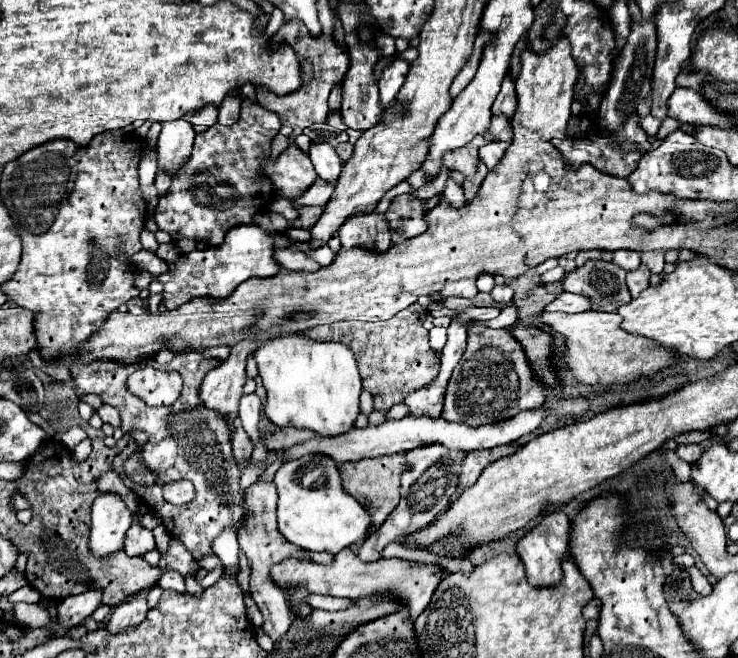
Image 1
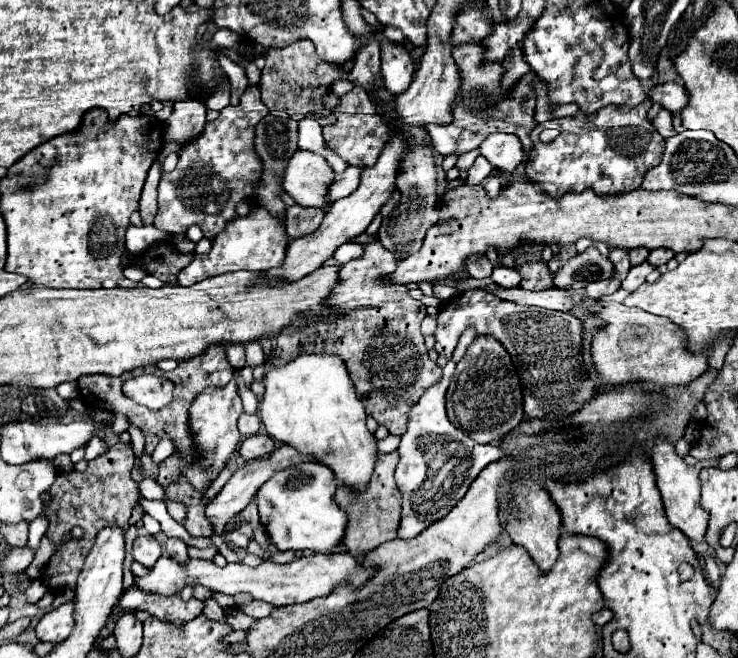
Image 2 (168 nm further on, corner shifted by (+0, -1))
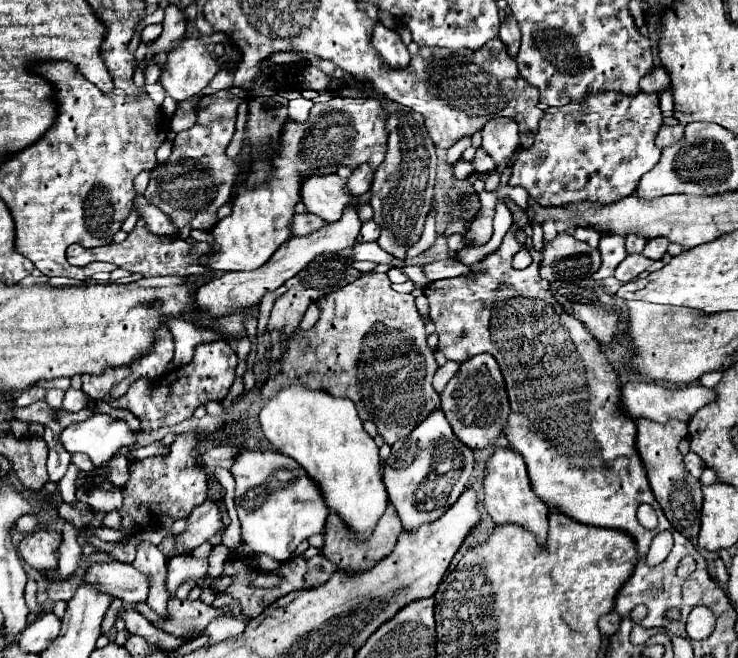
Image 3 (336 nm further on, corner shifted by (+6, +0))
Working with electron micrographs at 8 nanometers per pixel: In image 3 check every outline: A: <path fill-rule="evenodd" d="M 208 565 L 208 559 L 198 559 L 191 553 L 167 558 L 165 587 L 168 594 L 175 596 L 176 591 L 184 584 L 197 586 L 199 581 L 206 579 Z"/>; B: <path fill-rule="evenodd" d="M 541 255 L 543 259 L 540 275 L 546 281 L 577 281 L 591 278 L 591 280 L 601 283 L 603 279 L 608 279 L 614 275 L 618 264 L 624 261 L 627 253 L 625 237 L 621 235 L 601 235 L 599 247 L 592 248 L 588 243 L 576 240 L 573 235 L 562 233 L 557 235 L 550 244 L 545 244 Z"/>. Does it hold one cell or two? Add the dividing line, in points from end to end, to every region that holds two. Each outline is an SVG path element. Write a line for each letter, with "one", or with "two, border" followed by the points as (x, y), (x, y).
A: one
B: two, border (597, 247), (600, 255), (600, 265), (591, 277)

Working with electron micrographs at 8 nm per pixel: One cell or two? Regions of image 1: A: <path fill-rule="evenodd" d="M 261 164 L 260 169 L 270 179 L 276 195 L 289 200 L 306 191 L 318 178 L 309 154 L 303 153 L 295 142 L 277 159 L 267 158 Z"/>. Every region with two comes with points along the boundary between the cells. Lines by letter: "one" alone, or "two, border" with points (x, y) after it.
A: one

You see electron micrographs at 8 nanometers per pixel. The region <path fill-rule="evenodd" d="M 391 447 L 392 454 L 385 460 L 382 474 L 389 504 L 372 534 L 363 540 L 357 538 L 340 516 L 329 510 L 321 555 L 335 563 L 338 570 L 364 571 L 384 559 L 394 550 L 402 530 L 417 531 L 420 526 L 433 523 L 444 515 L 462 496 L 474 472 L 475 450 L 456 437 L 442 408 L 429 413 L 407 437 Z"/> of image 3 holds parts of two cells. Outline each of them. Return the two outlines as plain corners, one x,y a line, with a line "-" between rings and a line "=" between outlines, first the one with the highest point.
437,408
429,413
423,421
412,429
407,437
399,439
391,447
392,454
385,460
382,474
384,486
388,492
389,504
395,507
404,531
417,531
420,526
439,519
462,496
469,485
472,472
474,472
475,450
470,449
468,445
456,437
442,408
=
391,504
387,505
387,509
385,509
384,514
382,514
382,517
376,523
372,534
363,540
357,538
355,532
351,531
346,523
343,523
338,514
329,510
326,528
323,531
325,539
321,555
324,555
324,557
335,563
338,570
348,572
364,571
378,561
381,561
381,559
384,559
384,557
394,550
394,546
396,546
398,536
400,536
402,530
402,522
398,518
395,507

